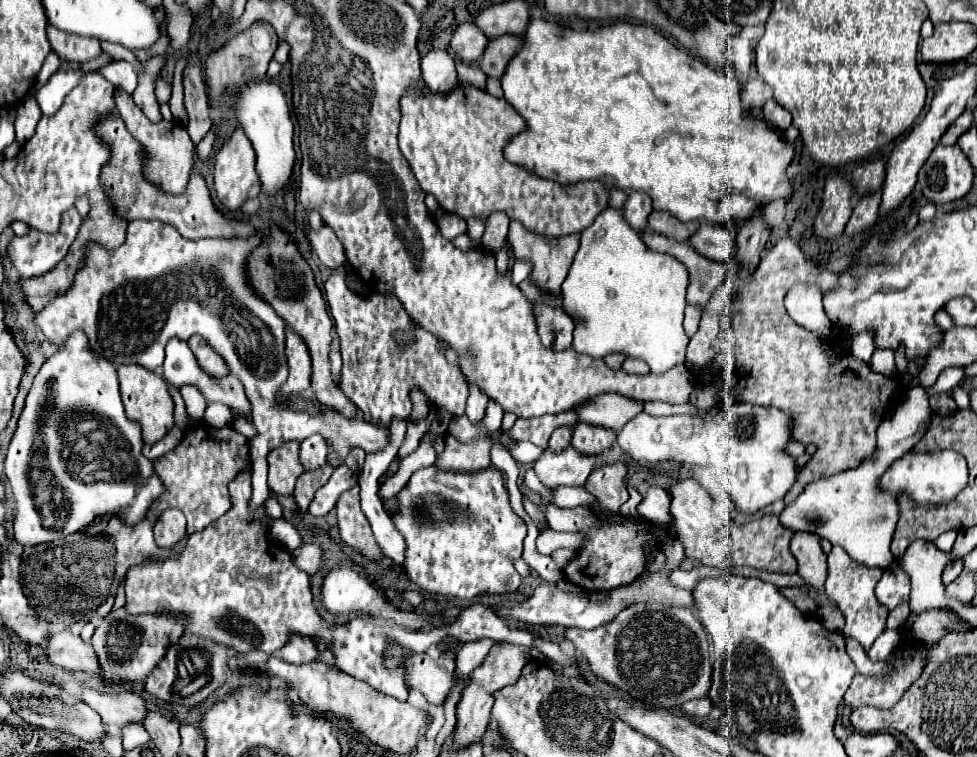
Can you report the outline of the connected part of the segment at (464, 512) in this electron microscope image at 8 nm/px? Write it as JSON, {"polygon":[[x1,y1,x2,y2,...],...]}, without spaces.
{"polygon":[[430,468,418,470,410,482,400,490,398,518,392,518,406,540,406,576,416,582,422,590,436,594,474,598,480,594,508,594,520,586,520,574,514,570,512,560,522,556,522,540,526,536,526,524,518,518,508,500,502,474,494,468,480,472,442,472]]}

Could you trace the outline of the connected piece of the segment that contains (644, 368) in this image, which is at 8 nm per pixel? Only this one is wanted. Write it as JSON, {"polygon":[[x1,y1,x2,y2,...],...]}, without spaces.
{"polygon":[[627,358,623,365,622,370,629,374,648,374,650,372,650,368,646,362,639,359]]}

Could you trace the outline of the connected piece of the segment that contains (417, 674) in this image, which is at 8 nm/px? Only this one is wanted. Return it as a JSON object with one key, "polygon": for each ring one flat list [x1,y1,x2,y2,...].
{"polygon":[[414,654,406,664,406,684,426,696,430,704,442,704,448,690,454,686,456,656,446,654]]}

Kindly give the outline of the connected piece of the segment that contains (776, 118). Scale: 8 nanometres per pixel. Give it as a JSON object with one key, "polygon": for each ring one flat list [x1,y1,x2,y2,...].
{"polygon":[[768,100,764,104,764,118,770,126,778,130,786,130,792,124,792,116,788,110,784,110,776,100]]}

